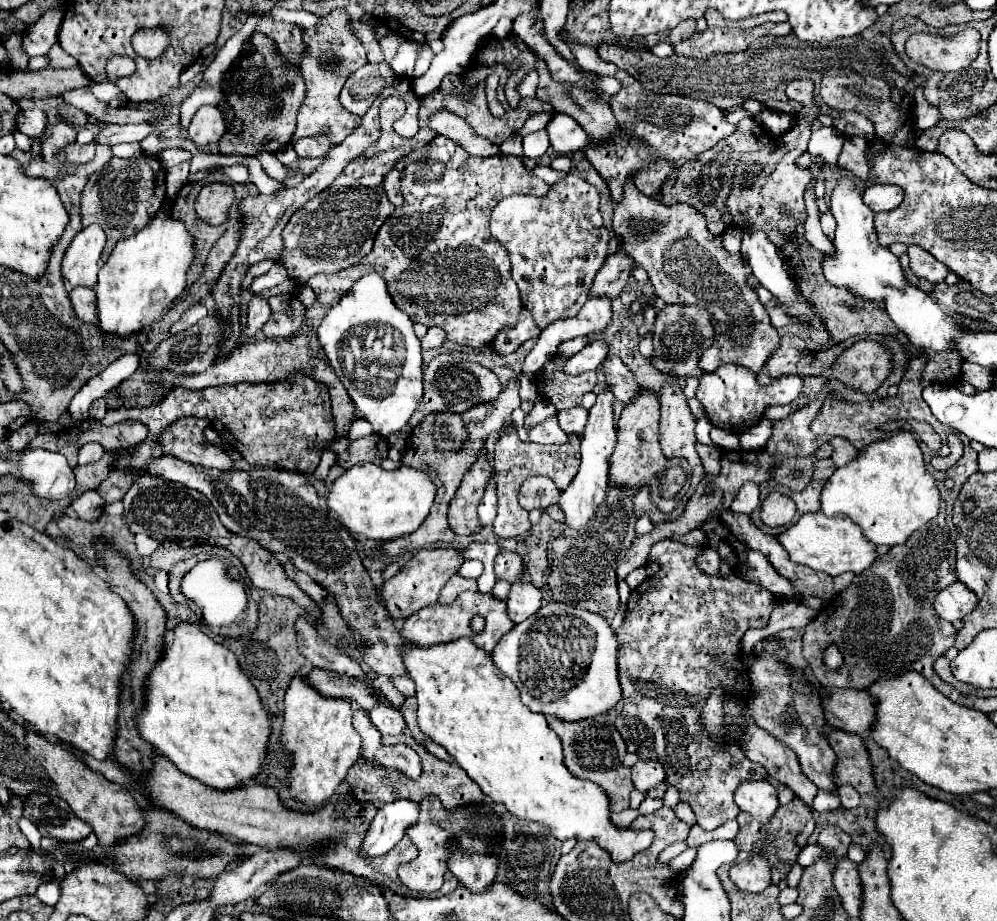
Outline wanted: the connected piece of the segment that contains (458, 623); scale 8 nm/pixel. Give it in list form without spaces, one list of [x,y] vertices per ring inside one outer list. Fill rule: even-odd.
[[[462,592],[458,594],[458,598],[452,604],[432,604],[422,608],[420,612],[416,612],[414,616],[404,620],[404,626],[400,628],[400,636],[414,644],[414,646],[434,646],[434,644],[444,644],[444,642],[454,642],[458,638],[468,636],[478,648],[484,648],[486,652],[492,652],[494,646],[498,644],[498,640],[512,630],[512,622],[508,622],[506,616],[506,606],[502,600],[496,600],[492,594],[482,594],[482,592]],[[480,614],[486,618],[486,628],[484,634],[474,634],[470,630],[470,620]]]

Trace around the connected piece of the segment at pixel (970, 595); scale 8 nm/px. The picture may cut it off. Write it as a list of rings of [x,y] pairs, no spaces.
[[[954,582],[934,598],[934,608],[948,622],[962,622],[978,606],[976,594],[962,582]]]

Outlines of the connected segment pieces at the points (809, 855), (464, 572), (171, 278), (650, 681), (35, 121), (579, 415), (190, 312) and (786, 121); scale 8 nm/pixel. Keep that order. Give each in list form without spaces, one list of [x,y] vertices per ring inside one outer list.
[[[812,844],[812,846],[804,846],[802,850],[800,850],[800,854],[798,854],[798,864],[800,866],[808,866],[808,864],[814,864],[818,858],[820,858],[820,848],[816,846],[816,844]]]
[[[466,560],[466,562],[460,566],[458,574],[464,576],[464,578],[480,578],[482,570],[484,570],[484,566],[482,566],[480,560]]]
[[[168,212],[156,214],[142,230],[132,234],[130,238],[120,240],[106,264],[100,268],[98,274],[98,284],[96,284],[96,296],[98,296],[98,320],[100,328],[106,334],[116,334],[116,336],[132,336],[138,330],[142,330],[146,324],[156,322],[168,306],[178,298],[186,286],[186,272],[194,262],[196,254],[196,240],[188,232],[182,220],[172,218]]]
[[[660,540],[650,550],[650,559],[660,564],[660,570],[632,590],[626,622],[616,630],[620,644],[618,666],[624,708],[614,724],[624,738],[628,752],[636,752],[640,758],[658,758],[664,762],[666,782],[650,790],[648,796],[662,798],[666,784],[676,786],[680,798],[692,806],[696,822],[704,830],[714,830],[726,820],[738,816],[740,810],[733,800],[738,784],[744,780],[766,779],[768,774],[764,766],[750,762],[738,744],[726,740],[722,746],[712,746],[698,716],[706,696],[716,686],[722,686],[726,696],[736,696],[740,702],[746,702],[752,696],[752,682],[742,662],[740,638],[750,626],[768,624],[770,610],[774,608],[774,594],[756,582],[736,578],[736,574],[724,578],[702,574],[694,562],[698,552],[700,548],[674,540]]]
[[[40,108],[20,110],[14,116],[14,120],[16,120],[16,130],[20,130],[22,134],[26,134],[30,138],[36,138],[42,134],[42,130],[46,126],[46,112]]]
[[[582,406],[570,408],[570,410],[560,410],[560,412],[558,412],[560,428],[562,428],[566,434],[582,434],[586,420],[588,420],[588,410],[582,408]]]
[[[196,302],[196,304],[192,304],[192,306],[182,314],[182,318],[180,318],[178,322],[172,324],[170,332],[172,332],[172,334],[178,334],[178,332],[182,332],[182,330],[194,326],[196,322],[200,322],[204,316],[206,316],[206,308],[204,308],[204,304]]]
[[[762,110],[762,114],[756,116],[756,120],[760,122],[760,126],[772,134],[772,136],[782,136],[786,130],[790,130],[796,122],[796,118],[792,114],[786,112],[776,112],[776,110]]]

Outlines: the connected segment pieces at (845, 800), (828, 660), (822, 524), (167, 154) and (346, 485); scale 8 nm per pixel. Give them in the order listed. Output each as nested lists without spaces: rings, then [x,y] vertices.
[[[852,784],[840,786],[838,794],[840,794],[840,802],[844,808],[856,808],[860,804],[860,794],[856,792],[856,788]]]
[[[832,644],[826,646],[826,650],[824,650],[824,664],[826,664],[826,668],[830,668],[830,670],[840,670],[840,668],[842,668],[844,656],[840,654],[840,650],[838,650],[836,646],[832,646]]]
[[[822,512],[804,514],[796,524],[778,536],[778,542],[786,548],[792,562],[826,572],[830,576],[838,576],[842,572],[860,574],[876,560],[876,546],[864,538],[862,530],[850,518],[844,516],[828,518]]]
[[[168,148],[160,154],[160,162],[164,162],[164,168],[170,168],[182,162],[190,162],[190,160],[192,160],[192,154],[182,148]]]
[[[356,464],[334,480],[326,504],[340,516],[352,536],[392,540],[414,532],[426,520],[434,494],[436,486],[432,480],[414,468],[402,466],[396,472],[388,472],[376,464]]]

